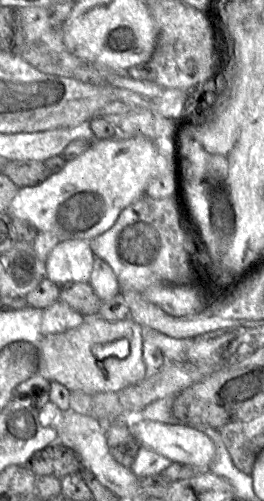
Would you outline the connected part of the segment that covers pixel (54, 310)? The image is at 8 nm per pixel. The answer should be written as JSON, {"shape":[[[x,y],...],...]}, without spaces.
{"shape":[[[58,300],[43,310],[41,333],[43,336],[77,328],[85,320],[79,312]]]}

